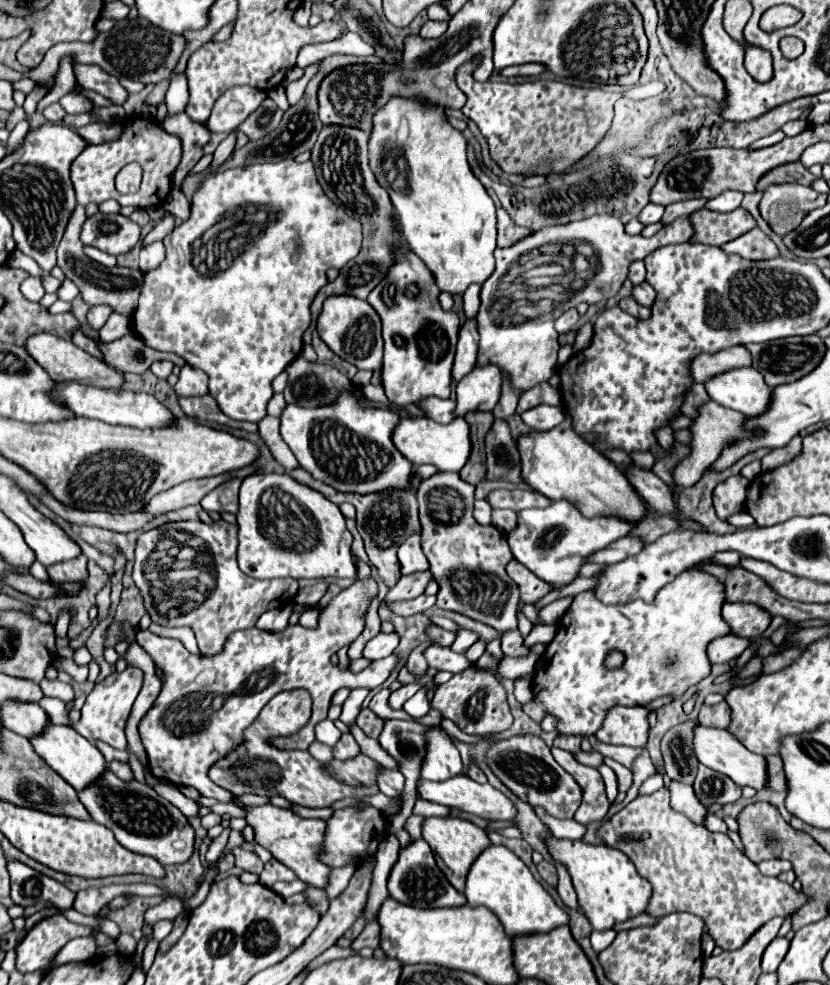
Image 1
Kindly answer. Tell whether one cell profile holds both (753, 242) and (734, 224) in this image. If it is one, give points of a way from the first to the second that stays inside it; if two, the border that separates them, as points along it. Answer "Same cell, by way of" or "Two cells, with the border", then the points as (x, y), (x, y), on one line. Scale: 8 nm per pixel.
Two cells, with the border (721, 247), (725, 244), (731, 243), (731, 240), (739, 239), (739, 236), (744, 236), (747, 232), (750, 232), (751, 230), (758, 228)

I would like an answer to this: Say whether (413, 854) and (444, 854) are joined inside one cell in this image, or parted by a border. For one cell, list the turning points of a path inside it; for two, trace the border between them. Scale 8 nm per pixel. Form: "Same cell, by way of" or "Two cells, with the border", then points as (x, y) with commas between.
Two cells, with the border (422, 837), (434, 852), (436, 864), (449, 881), (449, 884), (454, 886), (459, 892), (465, 892)

